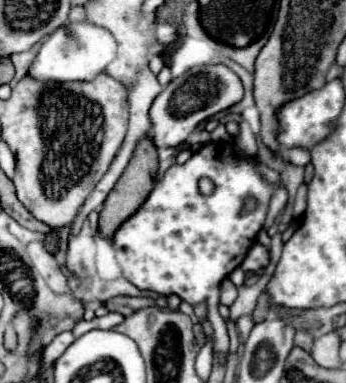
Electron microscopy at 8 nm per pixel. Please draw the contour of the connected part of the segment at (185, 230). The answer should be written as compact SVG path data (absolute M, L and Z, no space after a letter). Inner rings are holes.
M206 143L198 151L192 153L192 157L184 165L172 165L162 181L158 181L144 201L144 205L120 225L112 239L112 247L116 251L118 265L122 267L124 277L136 285L138 289L156 291L164 297L178 295L182 301L190 303L192 307L204 303L206 305L206 317L214 327L214 351L220 355L220 361L226 361L228 357L228 333L226 323L218 313L218 299L220 299L220 285L222 281L244 261L250 247L256 243L256 235L264 225L266 213L268 213L268 201L274 193L278 183L268 183L260 171L258 171L258 159L238 155L232 143ZM202 177L210 177L214 181L214 193L202 195L198 191L198 181ZM246 197L254 197L258 201L258 207L250 213L242 213L242 205Z

